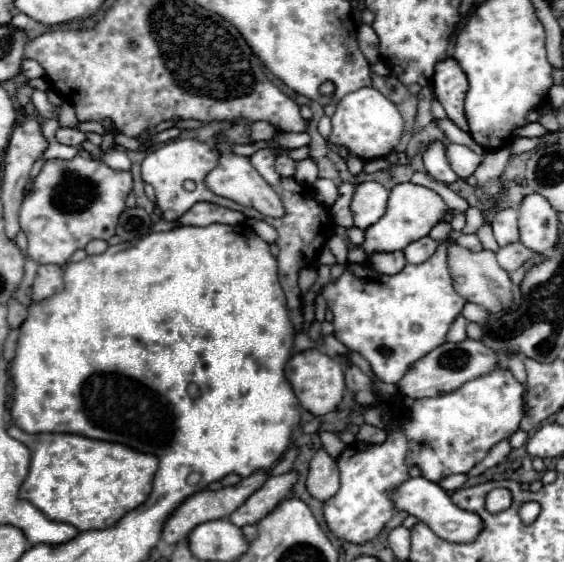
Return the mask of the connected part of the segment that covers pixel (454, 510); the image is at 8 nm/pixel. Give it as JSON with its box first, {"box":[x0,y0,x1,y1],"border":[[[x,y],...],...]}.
{"box":[388,476,482,542],"border":[[[422,476],[402,482],[398,488],[390,490],[388,496],[390,496],[394,508],[416,516],[420,522],[426,522],[440,538],[444,538],[448,542],[472,542],[478,536],[478,530],[482,530],[482,520],[478,518],[478,514],[466,512],[466,510],[454,506],[450,496],[438,484],[434,484]]]}

